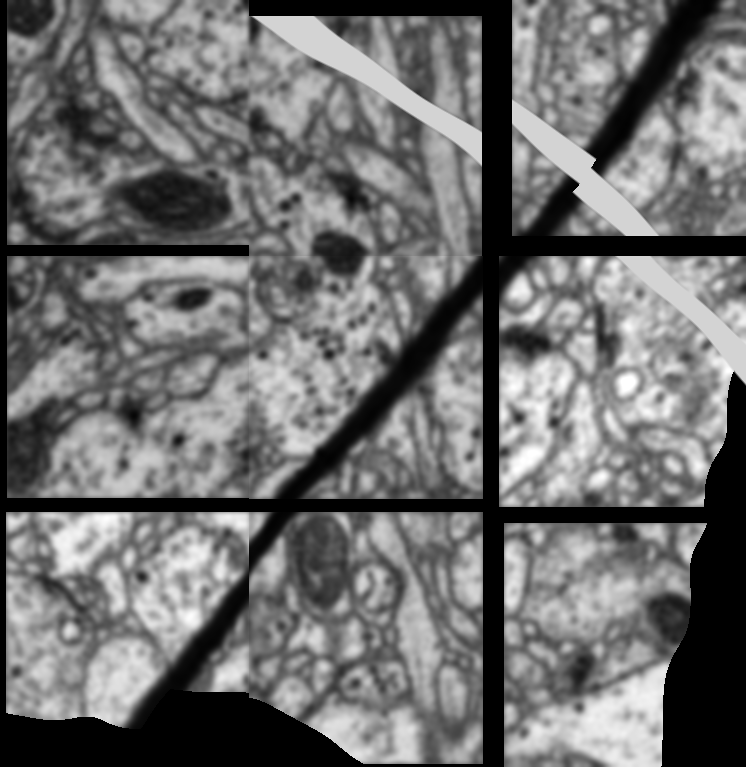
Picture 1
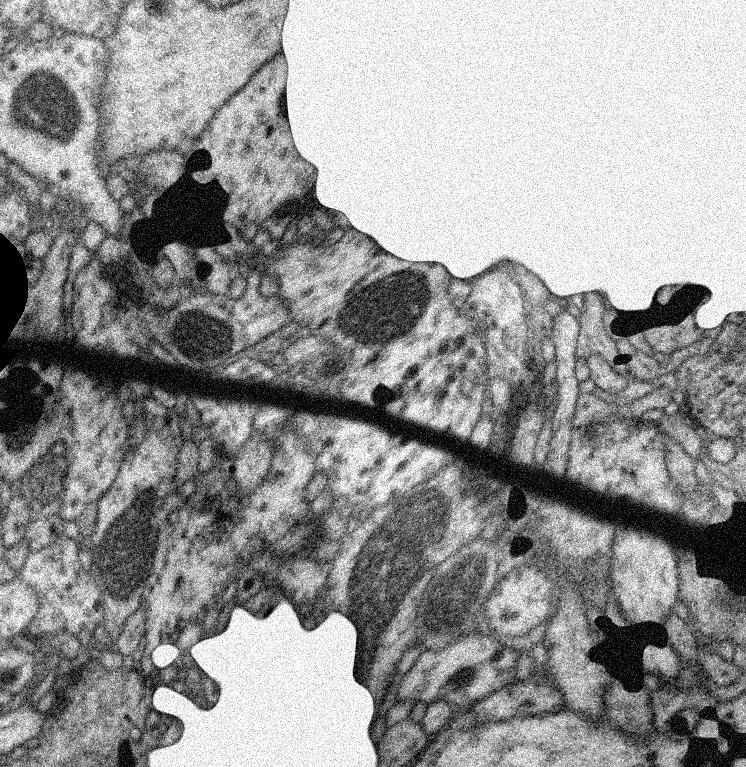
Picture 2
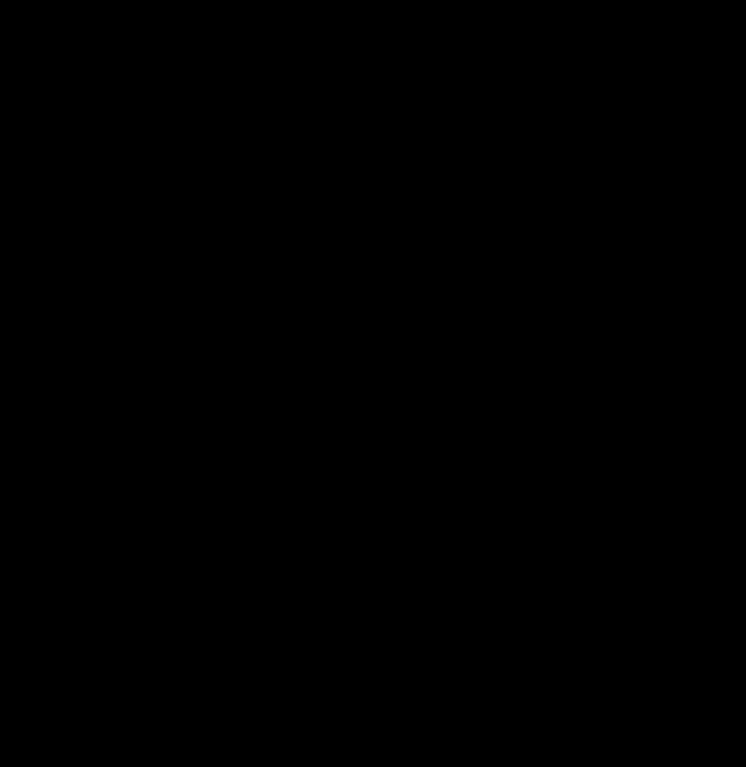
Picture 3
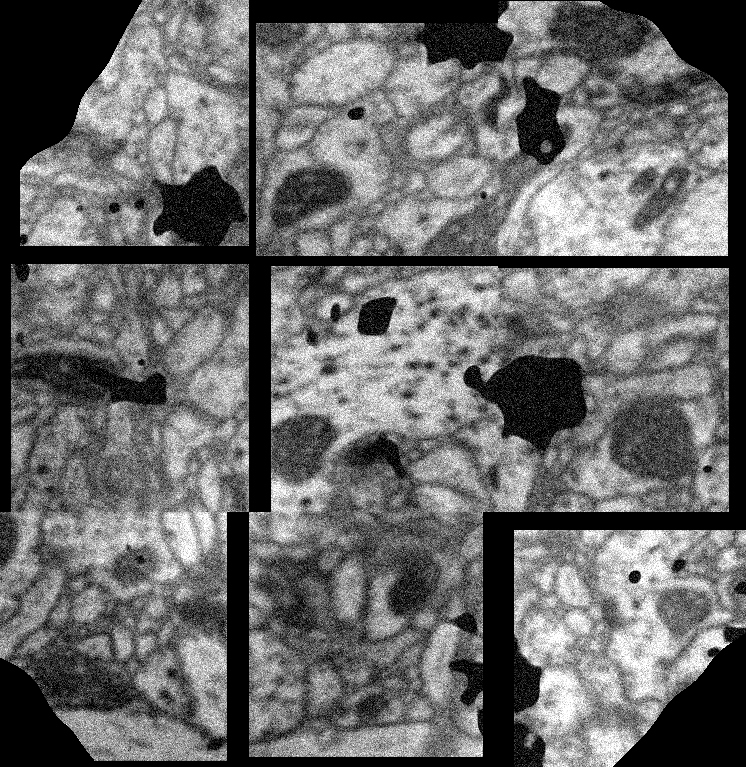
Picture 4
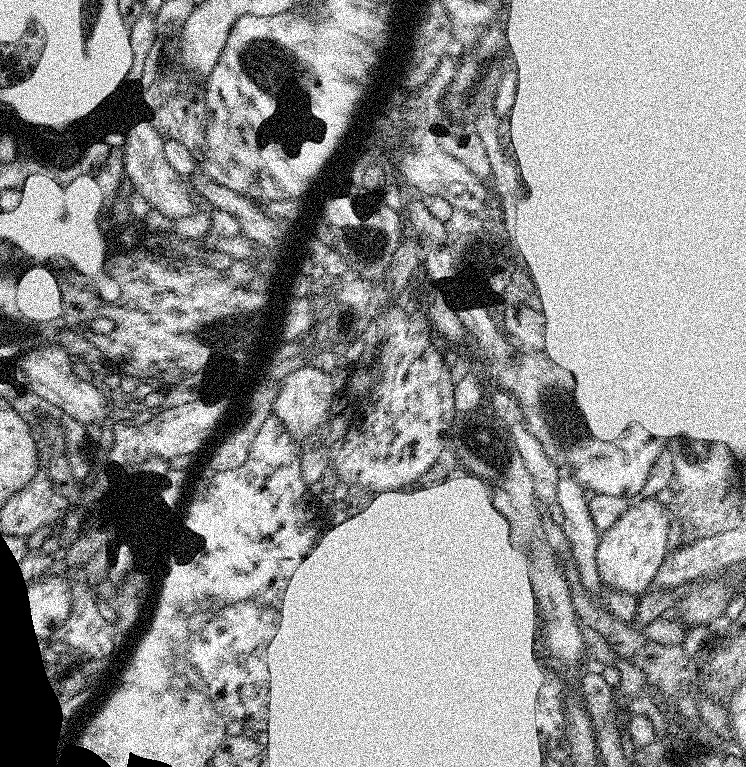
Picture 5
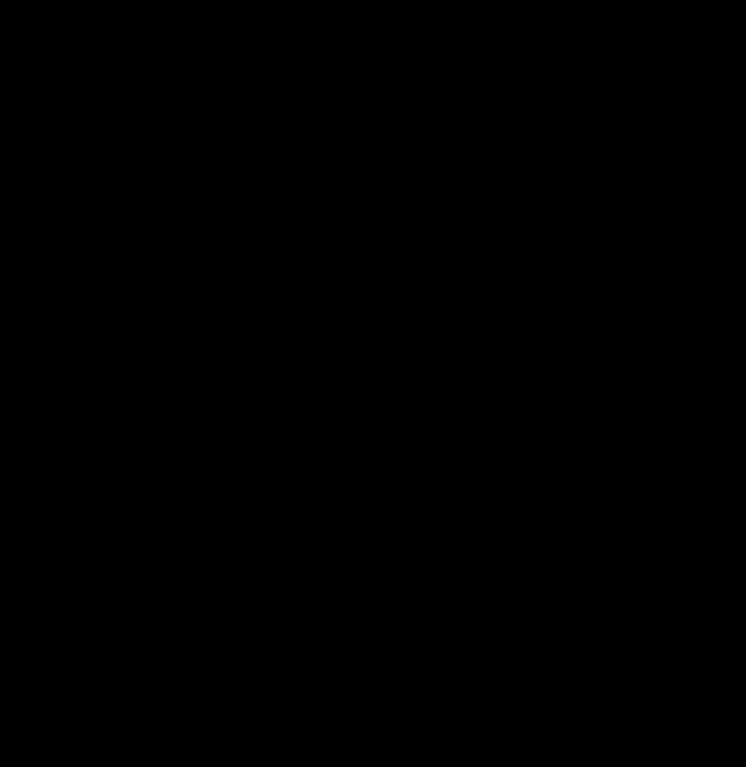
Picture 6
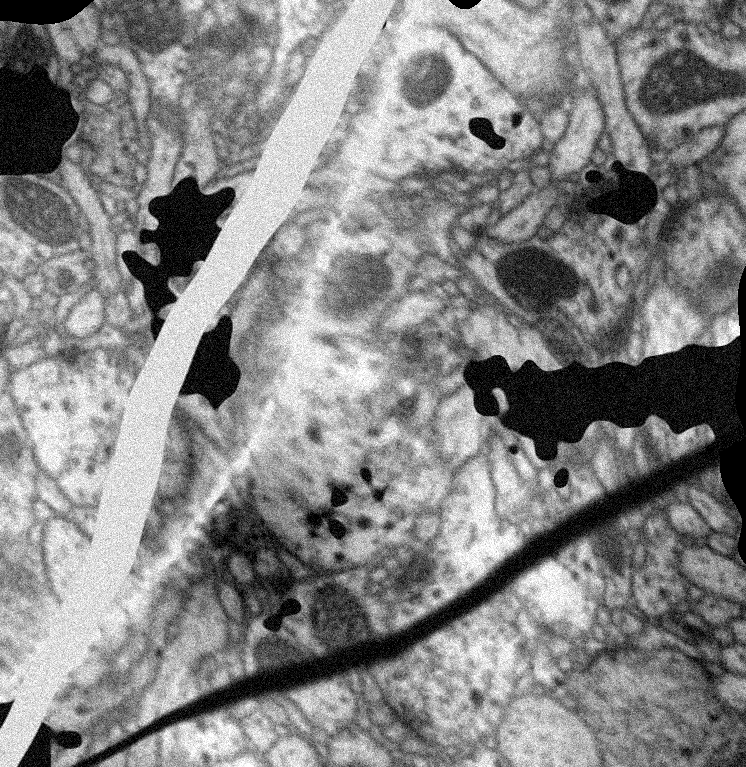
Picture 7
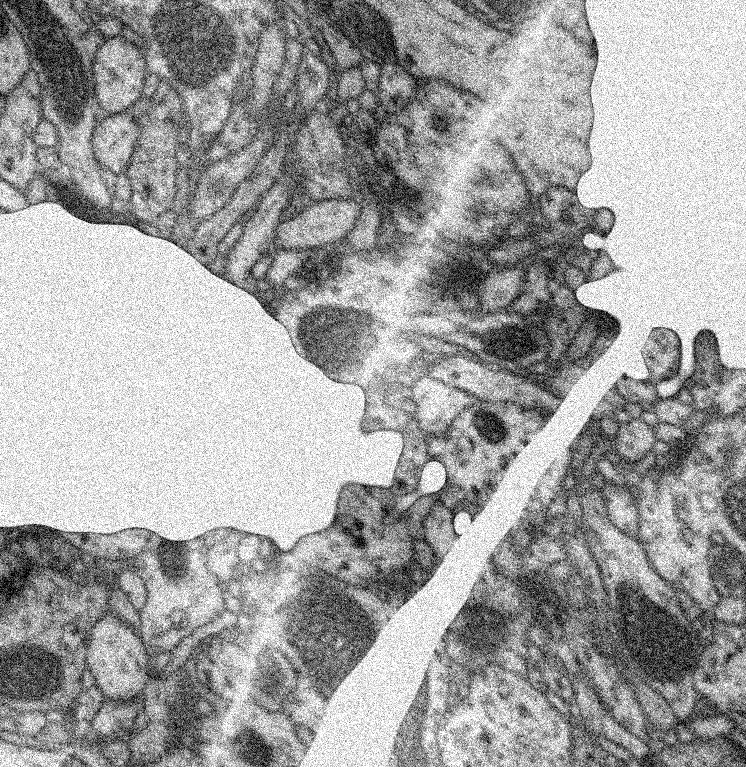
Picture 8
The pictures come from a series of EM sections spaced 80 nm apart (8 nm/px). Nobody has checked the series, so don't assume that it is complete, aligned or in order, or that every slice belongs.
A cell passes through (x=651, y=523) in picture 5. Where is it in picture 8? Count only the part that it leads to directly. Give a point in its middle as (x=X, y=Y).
(x=115, y=654)

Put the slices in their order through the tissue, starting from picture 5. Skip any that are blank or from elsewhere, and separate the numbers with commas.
5, 7, 1, 2, 8, 4

